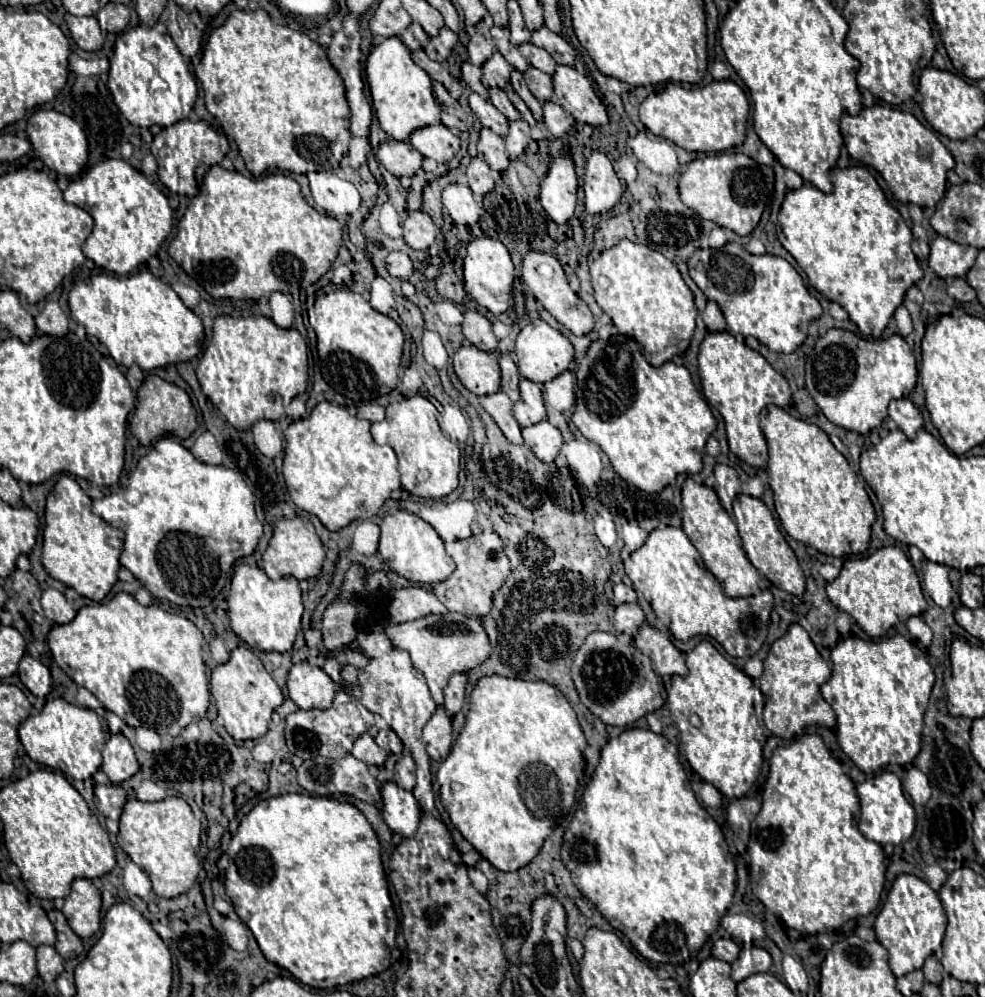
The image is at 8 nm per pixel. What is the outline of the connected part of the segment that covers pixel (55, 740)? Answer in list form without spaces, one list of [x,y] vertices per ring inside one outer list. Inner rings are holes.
[[[52,699],[38,715],[28,717],[20,725],[18,735],[32,761],[62,771],[76,781],[90,779],[102,765],[102,749],[106,739],[98,715],[92,709],[70,705],[64,699]]]

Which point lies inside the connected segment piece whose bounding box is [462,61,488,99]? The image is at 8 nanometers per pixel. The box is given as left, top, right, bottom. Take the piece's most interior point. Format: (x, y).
(471, 74)

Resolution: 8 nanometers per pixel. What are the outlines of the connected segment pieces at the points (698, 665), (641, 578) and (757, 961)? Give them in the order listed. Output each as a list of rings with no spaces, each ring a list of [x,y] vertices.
[[[702,641],[686,655],[686,677],[672,677],[666,705],[680,731],[692,769],[724,797],[744,797],[760,775],[765,743],[762,712],[767,697],[712,643]]]
[[[676,527],[654,529],[648,535],[646,543],[638,551],[634,551],[628,561],[624,561],[624,569],[626,569],[626,575],[630,577],[634,589],[646,597],[646,601],[652,605],[656,617],[668,627],[668,631],[672,633],[674,639],[688,641],[690,637],[696,637],[696,635],[712,637],[726,649],[726,653],[730,657],[752,657],[764,645],[764,639],[766,639],[764,635],[768,635],[768,623],[770,623],[770,613],[772,613],[772,603],[774,603],[770,589],[764,589],[756,597],[744,597],[744,599],[726,597],[720,583],[716,581],[716,577],[704,569],[698,551],[694,549],[694,545],[690,543],[690,539],[686,537],[686,533],[682,529],[676,529]]]
[[[752,947],[752,949],[742,949],[738,959],[732,963],[732,981],[742,981],[750,975],[756,973],[764,973],[768,971],[772,965],[772,959],[768,955],[768,951],[760,949],[760,947]]]

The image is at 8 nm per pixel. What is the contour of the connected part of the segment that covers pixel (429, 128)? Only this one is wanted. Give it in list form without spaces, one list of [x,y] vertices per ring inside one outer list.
[[[442,123],[426,125],[410,135],[410,143],[424,155],[438,163],[450,161],[460,151],[460,139]]]

